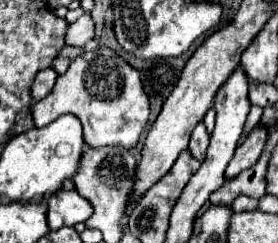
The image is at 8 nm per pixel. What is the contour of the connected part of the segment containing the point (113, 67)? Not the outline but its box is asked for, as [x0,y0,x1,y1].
[33,47,149,149]

